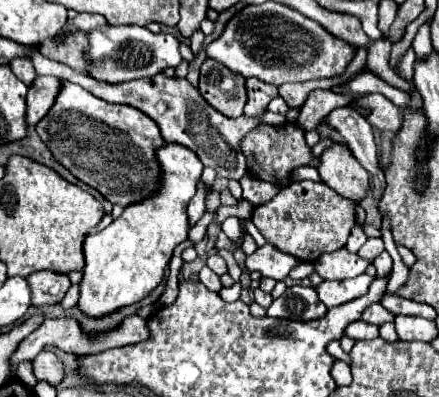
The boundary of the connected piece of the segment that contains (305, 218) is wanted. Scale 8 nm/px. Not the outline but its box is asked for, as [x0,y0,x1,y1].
[251,182,355,262]

